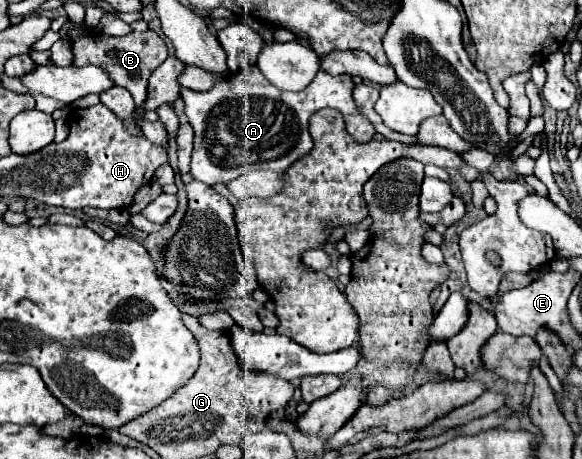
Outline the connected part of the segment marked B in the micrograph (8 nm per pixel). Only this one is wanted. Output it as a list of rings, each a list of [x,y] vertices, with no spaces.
[[[151,28],[145,32],[131,32],[129,36],[121,36],[121,38],[87,30],[85,38],[73,42],[73,54],[75,54],[75,62],[73,62],[75,66],[95,64],[103,68],[117,86],[123,86],[131,92],[137,108],[141,108],[147,100],[149,74],[167,58],[167,46],[161,40],[161,36]]]

